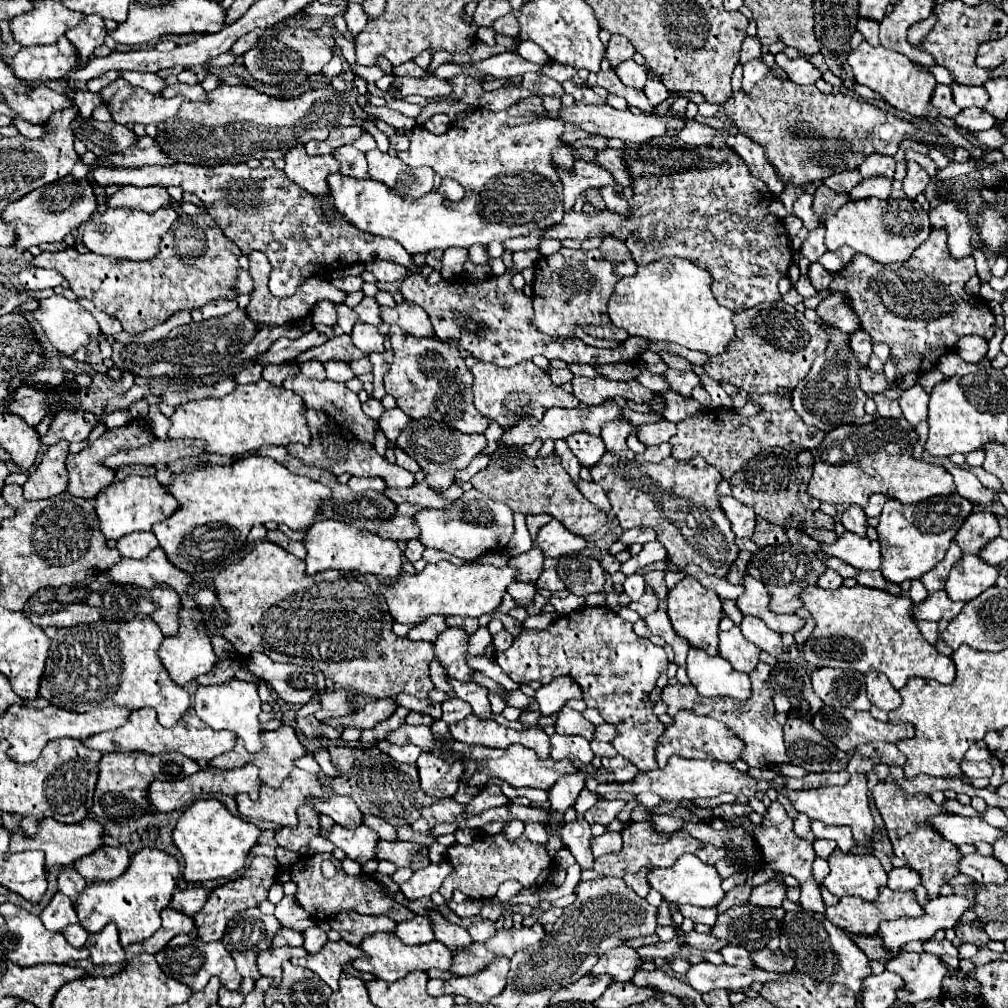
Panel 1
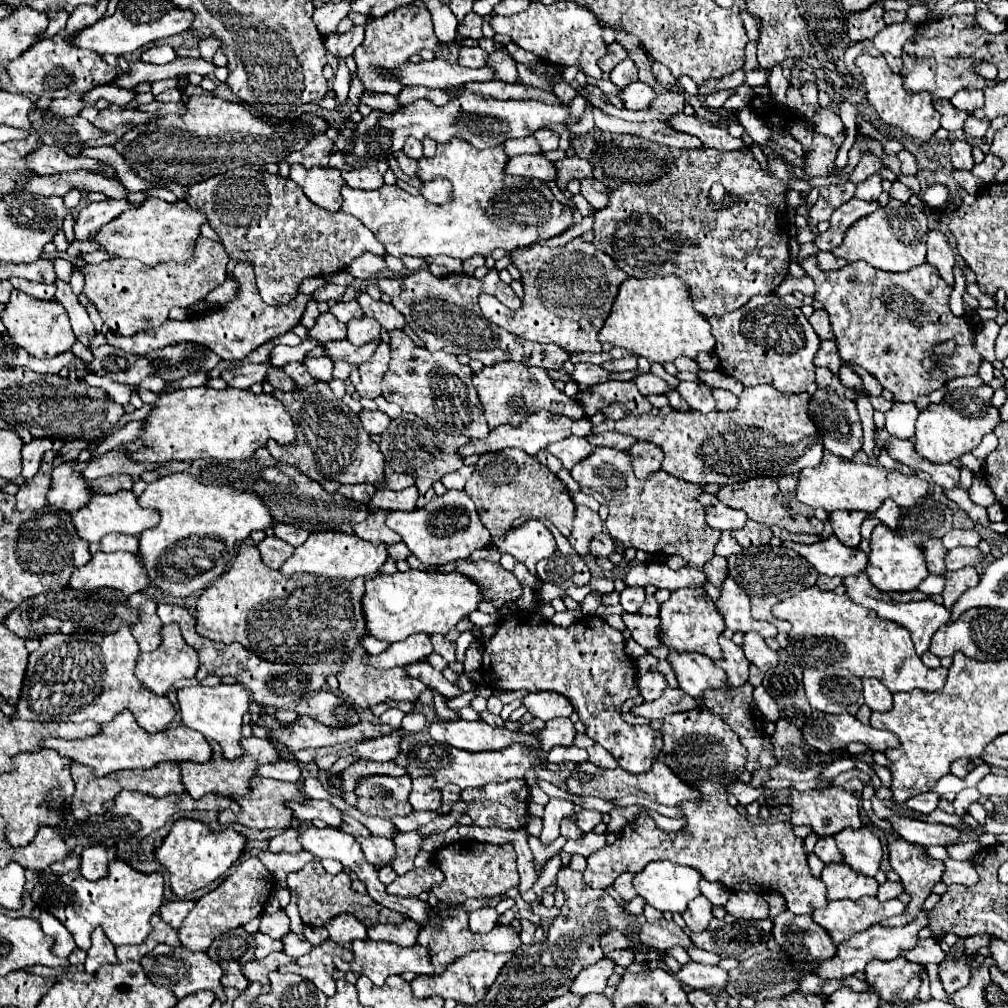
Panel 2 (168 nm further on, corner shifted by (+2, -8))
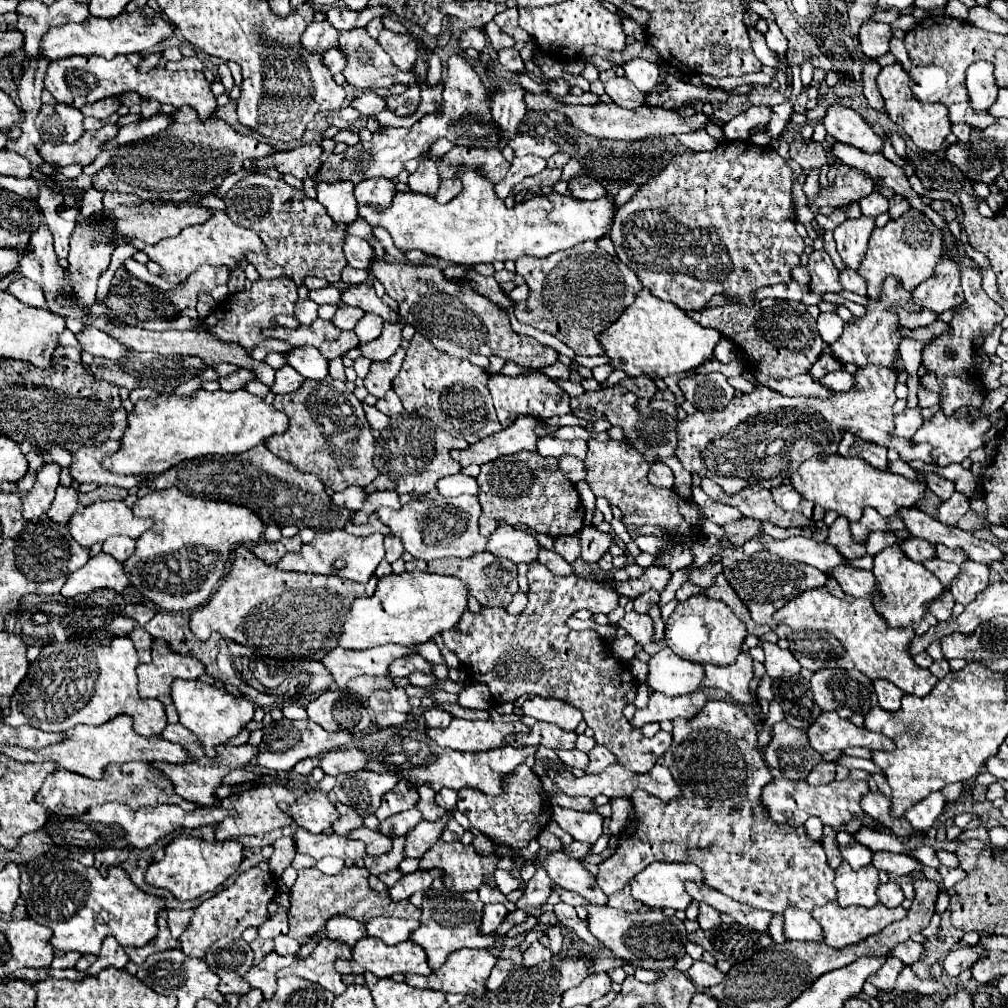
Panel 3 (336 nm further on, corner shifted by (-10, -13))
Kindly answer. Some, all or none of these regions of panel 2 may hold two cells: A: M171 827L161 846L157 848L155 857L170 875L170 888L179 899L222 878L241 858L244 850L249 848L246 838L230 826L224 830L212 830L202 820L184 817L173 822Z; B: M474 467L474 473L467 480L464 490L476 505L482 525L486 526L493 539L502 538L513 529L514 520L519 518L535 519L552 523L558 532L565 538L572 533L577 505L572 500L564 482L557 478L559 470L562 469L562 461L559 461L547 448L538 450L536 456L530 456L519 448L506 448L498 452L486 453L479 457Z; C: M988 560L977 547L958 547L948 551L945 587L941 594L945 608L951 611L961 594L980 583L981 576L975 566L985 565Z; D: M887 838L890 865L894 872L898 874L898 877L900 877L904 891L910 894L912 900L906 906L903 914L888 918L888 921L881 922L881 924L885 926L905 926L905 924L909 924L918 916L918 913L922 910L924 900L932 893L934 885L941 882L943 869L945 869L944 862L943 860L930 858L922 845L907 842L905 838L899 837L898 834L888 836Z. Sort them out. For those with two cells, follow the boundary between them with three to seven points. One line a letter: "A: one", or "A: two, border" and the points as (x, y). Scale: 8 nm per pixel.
A: one
B: two, border (534, 457), (545, 465), (556, 474)
C: two, border (974, 567), (966, 565), (960, 569), (947, 571)
D: one

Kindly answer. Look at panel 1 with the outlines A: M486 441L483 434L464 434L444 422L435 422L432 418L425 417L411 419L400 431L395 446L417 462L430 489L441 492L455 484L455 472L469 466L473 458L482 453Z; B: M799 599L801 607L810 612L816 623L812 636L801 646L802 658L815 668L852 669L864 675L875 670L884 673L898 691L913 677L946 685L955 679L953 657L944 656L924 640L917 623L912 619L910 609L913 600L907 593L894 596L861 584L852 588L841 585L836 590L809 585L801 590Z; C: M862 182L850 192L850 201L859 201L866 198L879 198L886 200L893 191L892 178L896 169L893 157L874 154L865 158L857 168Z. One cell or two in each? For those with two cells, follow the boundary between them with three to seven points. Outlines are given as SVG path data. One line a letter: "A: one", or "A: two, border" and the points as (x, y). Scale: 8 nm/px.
A: one
B: one
C: two, border (863, 179), (872, 176), (884, 176), (891, 179)

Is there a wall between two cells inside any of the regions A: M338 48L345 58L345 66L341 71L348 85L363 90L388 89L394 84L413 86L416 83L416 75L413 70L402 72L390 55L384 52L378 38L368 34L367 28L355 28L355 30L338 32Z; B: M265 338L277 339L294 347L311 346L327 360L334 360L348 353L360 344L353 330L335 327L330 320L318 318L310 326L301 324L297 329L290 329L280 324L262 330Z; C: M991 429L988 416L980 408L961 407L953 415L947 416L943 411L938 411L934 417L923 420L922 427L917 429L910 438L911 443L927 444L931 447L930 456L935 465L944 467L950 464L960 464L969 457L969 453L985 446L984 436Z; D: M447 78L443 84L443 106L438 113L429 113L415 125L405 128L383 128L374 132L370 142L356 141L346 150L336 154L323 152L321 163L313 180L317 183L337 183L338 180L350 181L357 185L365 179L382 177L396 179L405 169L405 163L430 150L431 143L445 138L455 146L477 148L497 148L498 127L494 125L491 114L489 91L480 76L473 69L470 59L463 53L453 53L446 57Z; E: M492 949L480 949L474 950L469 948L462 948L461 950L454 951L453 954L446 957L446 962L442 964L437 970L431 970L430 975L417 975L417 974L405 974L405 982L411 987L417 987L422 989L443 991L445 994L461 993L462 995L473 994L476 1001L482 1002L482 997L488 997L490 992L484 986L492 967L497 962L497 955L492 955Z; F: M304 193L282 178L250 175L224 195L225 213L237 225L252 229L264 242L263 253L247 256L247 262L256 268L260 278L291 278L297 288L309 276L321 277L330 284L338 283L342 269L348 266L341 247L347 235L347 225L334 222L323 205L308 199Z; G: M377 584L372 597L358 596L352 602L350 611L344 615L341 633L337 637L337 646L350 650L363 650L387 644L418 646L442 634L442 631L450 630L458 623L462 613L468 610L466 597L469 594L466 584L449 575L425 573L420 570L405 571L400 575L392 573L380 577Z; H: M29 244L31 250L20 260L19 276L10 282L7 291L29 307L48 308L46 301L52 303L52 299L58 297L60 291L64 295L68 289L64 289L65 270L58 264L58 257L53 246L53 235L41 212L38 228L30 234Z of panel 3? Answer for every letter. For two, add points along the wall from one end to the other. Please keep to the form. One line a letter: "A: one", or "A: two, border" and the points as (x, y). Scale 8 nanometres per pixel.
A: one
B: one
C: one
D: one
E: one
F: one
G: one
H: two, border (19, 276), (33, 280), (41, 288), (46, 300)

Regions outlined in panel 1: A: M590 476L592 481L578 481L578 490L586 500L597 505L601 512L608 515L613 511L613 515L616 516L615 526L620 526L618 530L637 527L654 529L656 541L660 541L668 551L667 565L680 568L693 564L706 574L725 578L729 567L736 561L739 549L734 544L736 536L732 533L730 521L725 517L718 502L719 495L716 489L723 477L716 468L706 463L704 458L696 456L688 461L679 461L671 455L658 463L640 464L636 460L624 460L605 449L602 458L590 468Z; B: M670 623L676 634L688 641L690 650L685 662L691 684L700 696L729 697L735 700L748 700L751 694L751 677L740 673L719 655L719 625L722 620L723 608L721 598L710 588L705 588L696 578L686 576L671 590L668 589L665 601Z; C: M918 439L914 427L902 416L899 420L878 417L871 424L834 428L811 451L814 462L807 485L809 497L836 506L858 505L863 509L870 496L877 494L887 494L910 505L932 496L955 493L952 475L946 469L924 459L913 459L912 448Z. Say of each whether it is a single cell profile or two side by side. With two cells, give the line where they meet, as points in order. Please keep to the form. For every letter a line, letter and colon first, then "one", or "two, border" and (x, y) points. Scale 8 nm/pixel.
A: two, border (592, 481), (600, 487), (607, 497), (611, 510)
B: two, border (691, 647), (699, 647), (709, 654), (718, 654)
C: one

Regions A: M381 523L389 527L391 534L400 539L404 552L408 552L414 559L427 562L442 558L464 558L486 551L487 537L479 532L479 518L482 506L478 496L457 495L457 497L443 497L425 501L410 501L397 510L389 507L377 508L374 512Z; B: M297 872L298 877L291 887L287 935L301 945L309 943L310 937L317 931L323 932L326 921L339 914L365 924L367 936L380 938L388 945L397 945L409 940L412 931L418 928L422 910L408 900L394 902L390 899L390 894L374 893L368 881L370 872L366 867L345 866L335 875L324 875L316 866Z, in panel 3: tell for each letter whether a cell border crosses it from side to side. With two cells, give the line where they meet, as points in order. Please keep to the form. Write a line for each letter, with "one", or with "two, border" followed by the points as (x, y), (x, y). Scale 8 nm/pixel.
A: one
B: two, border (418, 920), (415, 918), (380, 915), (364, 923)

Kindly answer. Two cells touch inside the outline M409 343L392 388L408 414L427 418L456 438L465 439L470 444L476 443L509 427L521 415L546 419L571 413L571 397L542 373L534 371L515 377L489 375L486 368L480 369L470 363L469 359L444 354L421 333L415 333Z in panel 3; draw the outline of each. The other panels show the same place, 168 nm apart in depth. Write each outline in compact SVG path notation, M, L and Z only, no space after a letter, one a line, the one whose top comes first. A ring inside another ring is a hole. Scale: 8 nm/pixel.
M418 332L409 343L400 373L392 382L392 388L408 414L427 418L443 431L470 444L502 431L487 387L491 375L486 368L480 369L469 359L444 354Z
M536 371L520 375L491 375L487 387L492 394L494 408L503 428L509 427L515 418L529 415L538 419L565 415L571 413L570 398L558 384L542 373Z

